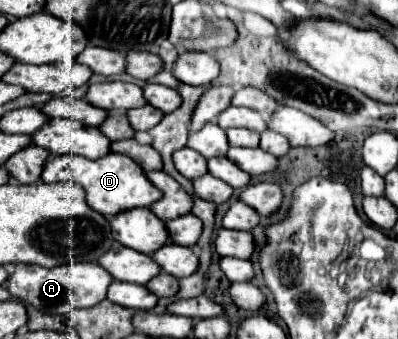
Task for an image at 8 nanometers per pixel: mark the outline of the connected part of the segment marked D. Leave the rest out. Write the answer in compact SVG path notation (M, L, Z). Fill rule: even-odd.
M110 152L108 156L100 160L88 160L80 156L50 156L46 162L44 182L74 182L80 184L86 190L86 200L88 206L94 208L96 212L102 212L102 216L116 216L122 210L138 208L138 206L152 206L162 198L162 192L148 180L142 168L134 164L128 156L114 154Z

